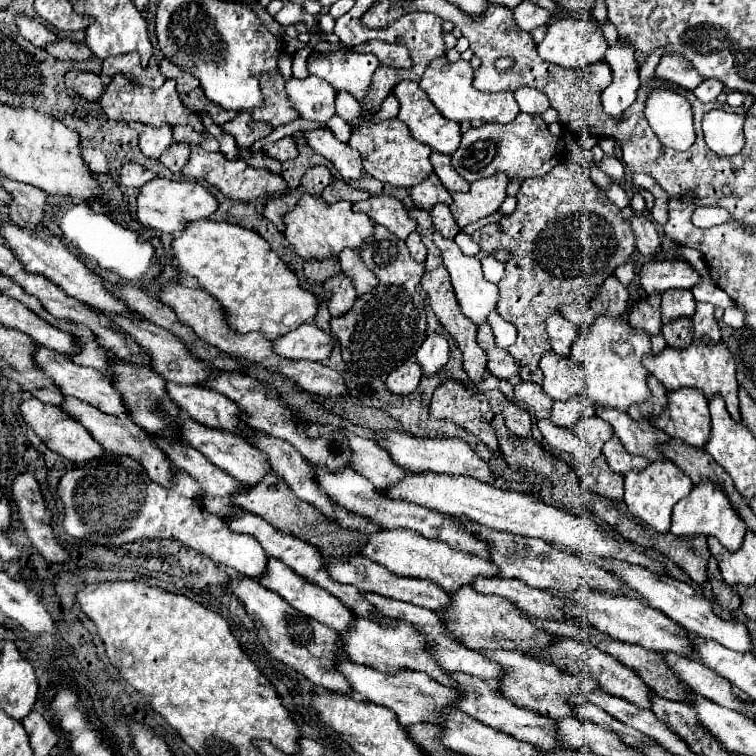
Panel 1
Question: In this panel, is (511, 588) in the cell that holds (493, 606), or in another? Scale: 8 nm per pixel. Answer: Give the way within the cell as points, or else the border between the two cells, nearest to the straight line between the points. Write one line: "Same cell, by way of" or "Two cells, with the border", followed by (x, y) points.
Two cells, with the border (471, 586), (481, 594), (497, 595), (500, 597), (504, 597), (504, 599), (511, 600), (511, 602), (515, 603), (523, 611), (523, 614), (526, 615)

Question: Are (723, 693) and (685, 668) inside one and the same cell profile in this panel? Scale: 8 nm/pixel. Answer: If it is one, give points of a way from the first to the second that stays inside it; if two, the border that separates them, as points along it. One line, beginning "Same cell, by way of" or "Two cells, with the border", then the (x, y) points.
Same cell, by way of (718, 693)

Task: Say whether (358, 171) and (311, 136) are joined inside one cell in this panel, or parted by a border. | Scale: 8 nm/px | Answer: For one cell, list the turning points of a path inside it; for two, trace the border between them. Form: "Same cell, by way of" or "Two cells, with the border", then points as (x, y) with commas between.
Same cell, by way of (356, 171), (326, 148)

